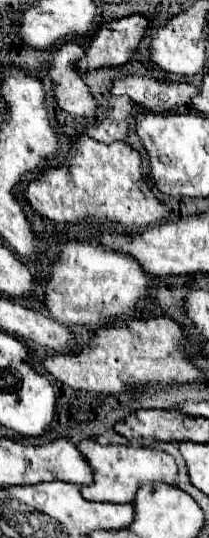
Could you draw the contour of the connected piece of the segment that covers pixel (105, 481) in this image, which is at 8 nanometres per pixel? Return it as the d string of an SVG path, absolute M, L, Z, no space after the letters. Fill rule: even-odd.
M91 439L79 441L77 449L93 469L93 485L81 487L81 495L87 501L107 501L107 503L133 503L135 489L141 483L175 483L177 465L171 455L165 451L149 447L131 447L131 445L99 445Z

